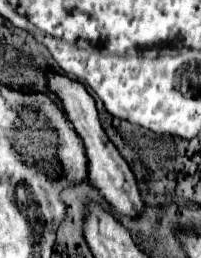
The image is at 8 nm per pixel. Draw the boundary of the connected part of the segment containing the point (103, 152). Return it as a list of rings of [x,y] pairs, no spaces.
[[[50,72],[48,82],[50,82],[50,88],[62,98],[64,112],[66,112],[68,120],[72,122],[74,130],[78,132],[78,136],[82,138],[82,144],[84,144],[86,156],[88,156],[88,178],[90,178],[90,182],[100,190],[100,194],[114,206],[114,210],[118,214],[138,216],[144,210],[144,204],[140,200],[136,178],[134,178],[132,170],[128,168],[126,160],[116,150],[116,146],[104,134],[104,130],[100,126],[100,120],[98,120],[96,106],[94,106],[94,98],[86,92],[86,88],[80,82],[74,82],[74,80],[66,78],[66,76]]]

